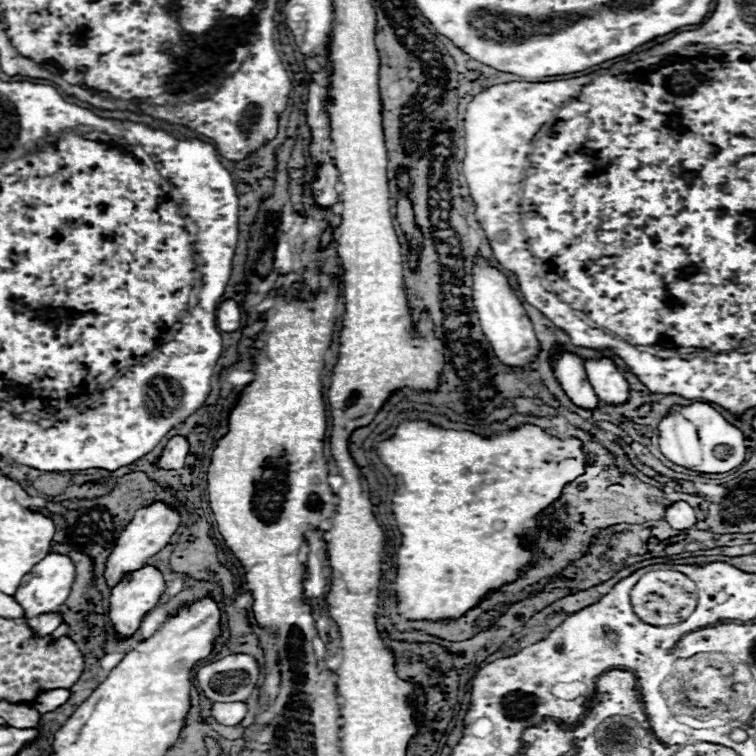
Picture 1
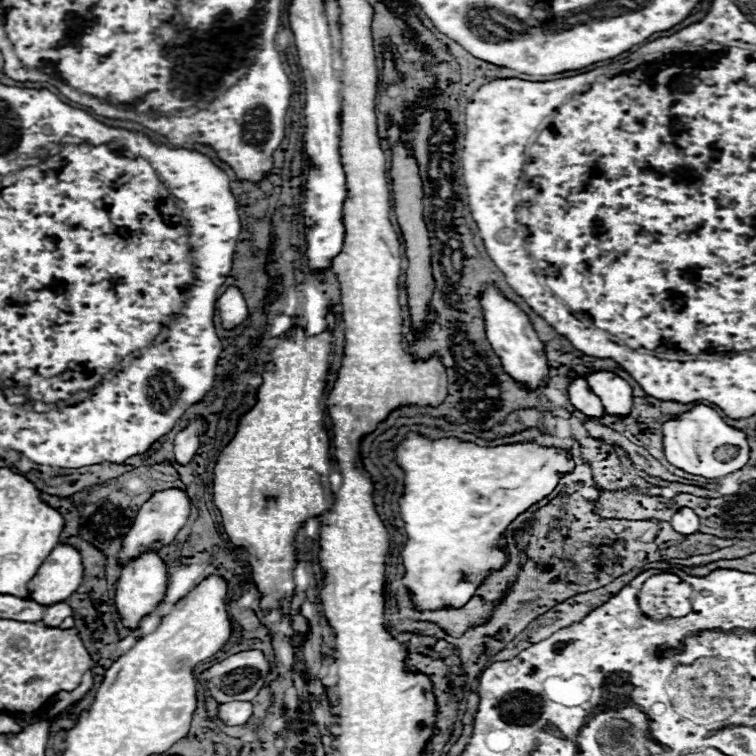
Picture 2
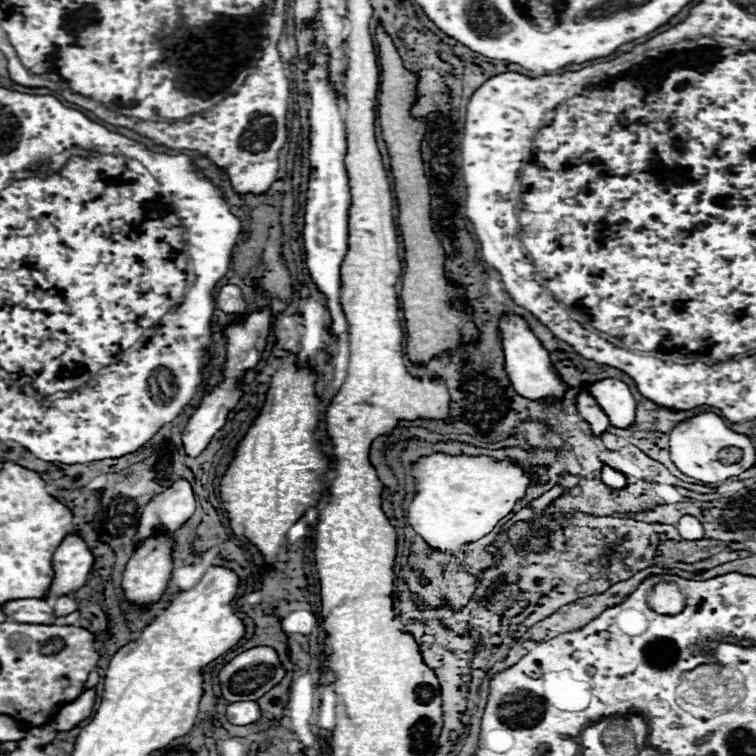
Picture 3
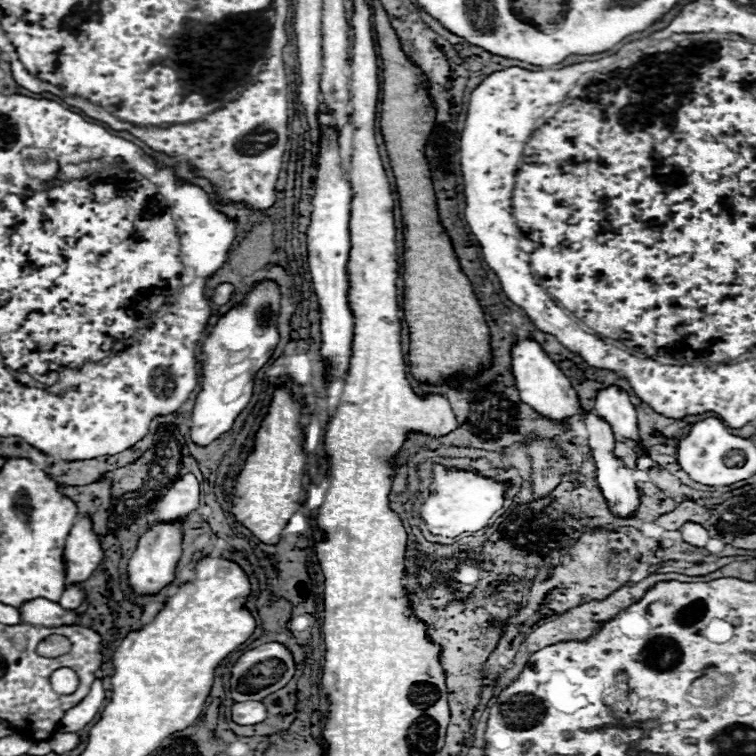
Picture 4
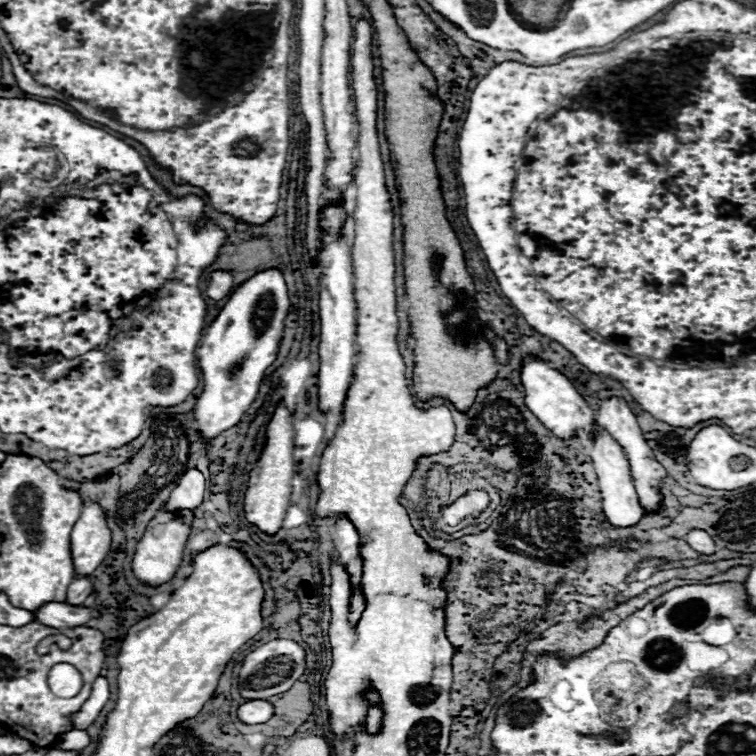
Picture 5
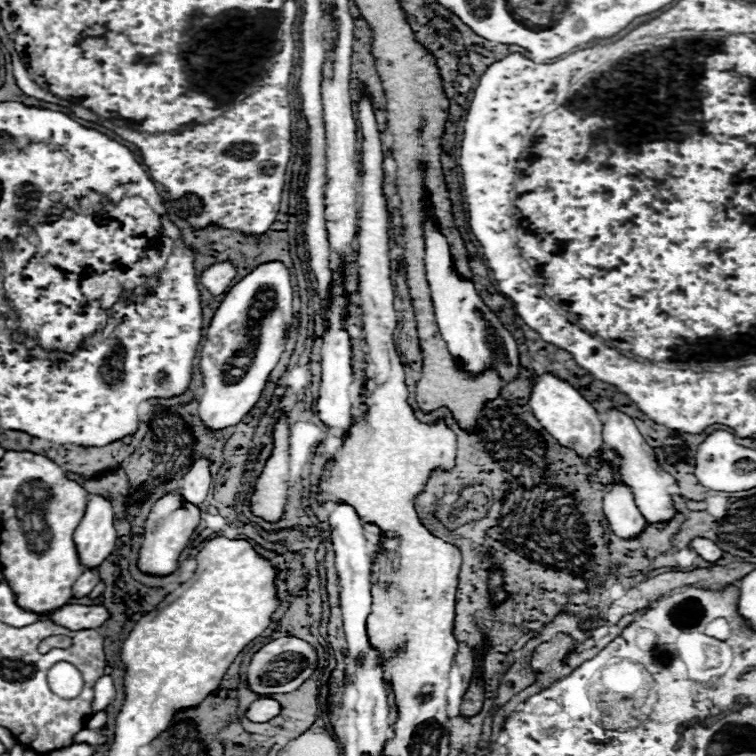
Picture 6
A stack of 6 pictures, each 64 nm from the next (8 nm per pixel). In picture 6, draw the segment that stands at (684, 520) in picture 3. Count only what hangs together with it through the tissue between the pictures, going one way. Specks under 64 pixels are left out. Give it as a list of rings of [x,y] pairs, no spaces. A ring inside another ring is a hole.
[[[694,538],[690,546],[708,562],[716,562],[722,556],[722,550],[712,540],[706,540],[706,538]]]

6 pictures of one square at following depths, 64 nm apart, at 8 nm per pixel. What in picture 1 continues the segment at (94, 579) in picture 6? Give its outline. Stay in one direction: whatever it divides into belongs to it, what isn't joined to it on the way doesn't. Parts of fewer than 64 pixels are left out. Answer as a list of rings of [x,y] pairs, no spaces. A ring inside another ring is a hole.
[[[42,614],[38,618],[32,618],[28,624],[30,624],[30,628],[34,628],[36,636],[48,636],[60,626],[60,622],[62,622],[62,618],[58,614]]]

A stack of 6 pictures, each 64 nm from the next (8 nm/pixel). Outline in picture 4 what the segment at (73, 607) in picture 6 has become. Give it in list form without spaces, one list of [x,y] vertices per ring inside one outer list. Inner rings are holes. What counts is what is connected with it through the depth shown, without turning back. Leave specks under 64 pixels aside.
[[[36,598],[18,606],[20,620],[28,624],[74,624],[76,614],[72,610],[60,608],[56,602]]]

